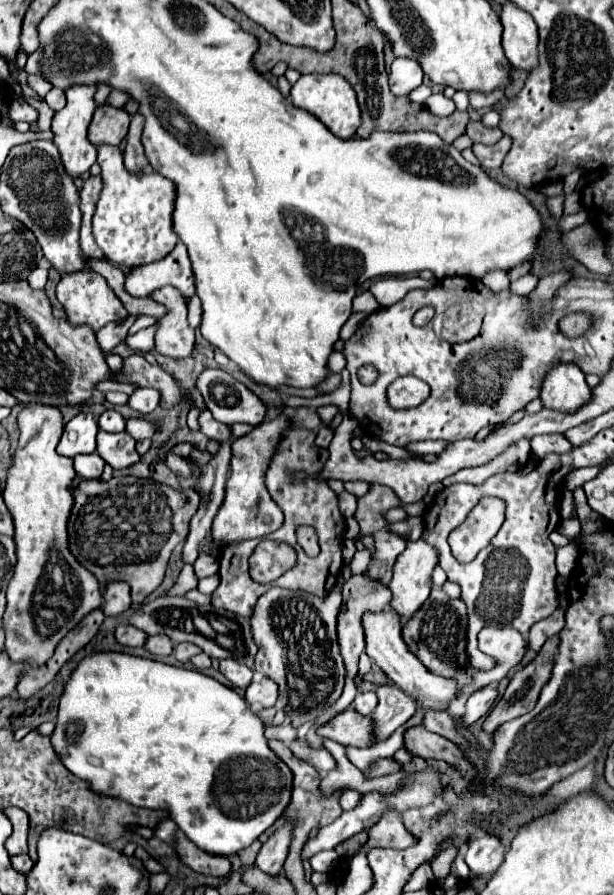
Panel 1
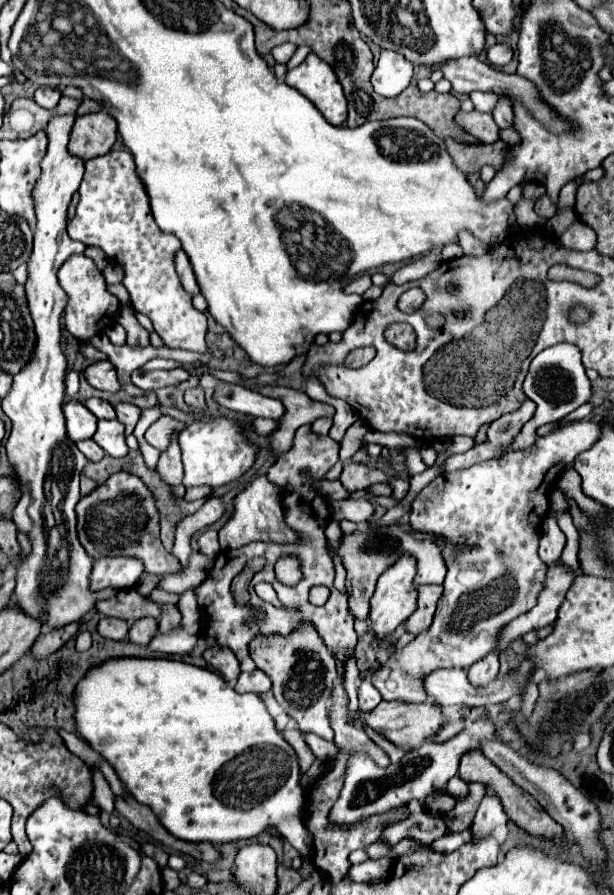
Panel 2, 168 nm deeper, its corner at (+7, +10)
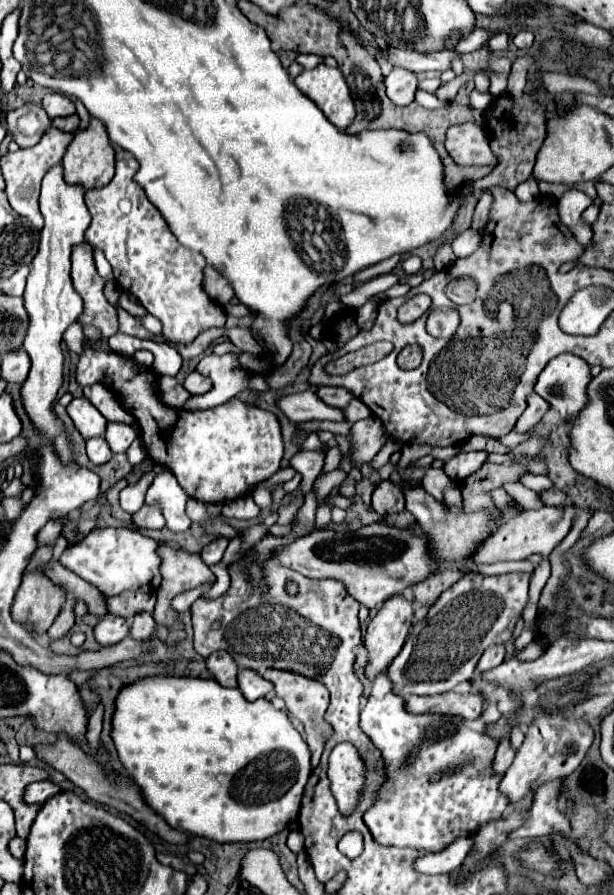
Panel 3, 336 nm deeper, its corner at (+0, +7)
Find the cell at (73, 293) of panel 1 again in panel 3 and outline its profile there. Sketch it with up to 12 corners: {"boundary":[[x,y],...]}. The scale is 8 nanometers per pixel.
{"boundary":[[87,243],[71,251],[71,279],[85,301],[79,317],[109,339],[117,309],[105,299],[105,281]]}

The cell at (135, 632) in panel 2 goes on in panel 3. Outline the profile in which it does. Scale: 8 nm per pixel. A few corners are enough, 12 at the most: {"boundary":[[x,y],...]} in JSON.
{"boundary":[[135,613],[131,637],[147,639],[155,629],[151,613]]}

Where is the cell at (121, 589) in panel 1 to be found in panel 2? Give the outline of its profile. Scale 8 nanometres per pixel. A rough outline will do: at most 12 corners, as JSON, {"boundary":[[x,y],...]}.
{"boundary":[[132,558],[96,560],[94,592],[134,588],[144,566]]}

